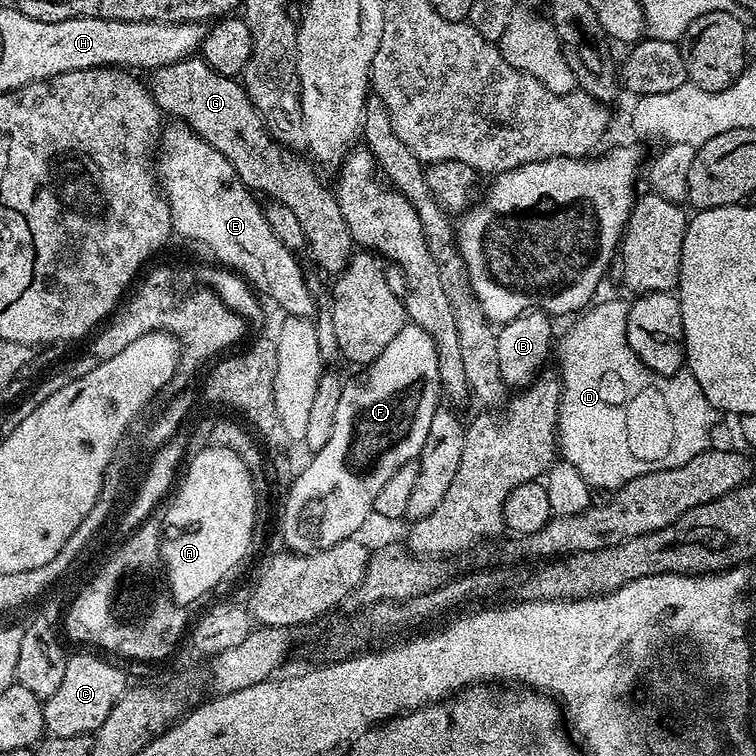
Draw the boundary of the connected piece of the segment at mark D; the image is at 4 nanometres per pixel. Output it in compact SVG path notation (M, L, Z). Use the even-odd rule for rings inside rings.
M627 299L593 303L571 321L572 329L561 340L559 337L554 348L555 355L560 355L560 405L556 423L558 452L567 464L582 474L587 484L601 490L621 488L642 474L682 466L690 462L690 458L707 452L710 447L708 435L718 419L716 408L706 394L702 394L702 386L698 386L687 370L674 376L663 376L650 371L638 354L634 354L626 334L629 307Z

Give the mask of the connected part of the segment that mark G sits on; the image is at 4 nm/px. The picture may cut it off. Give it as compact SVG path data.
M199 55L155 69L151 76L150 91L161 113L173 112L177 121L187 124L203 140L210 142L210 146L234 166L238 178L253 193L265 192L268 198L285 204L298 214L306 252L312 255L313 262L324 272L343 272L354 255L354 241L346 218L342 218L342 206L338 206L335 191L316 177L317 169L307 159L304 161L301 153L284 148L268 133L268 127L250 102L243 83L218 74Z

